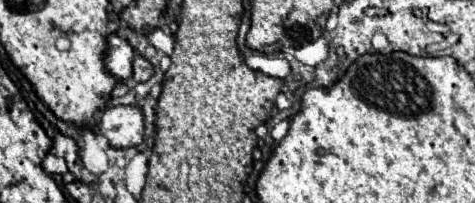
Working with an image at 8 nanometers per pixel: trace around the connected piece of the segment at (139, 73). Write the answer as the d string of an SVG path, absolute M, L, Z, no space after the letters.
M136 54L136 60L134 60L134 82L146 82L150 80L154 74L154 66L140 54Z

